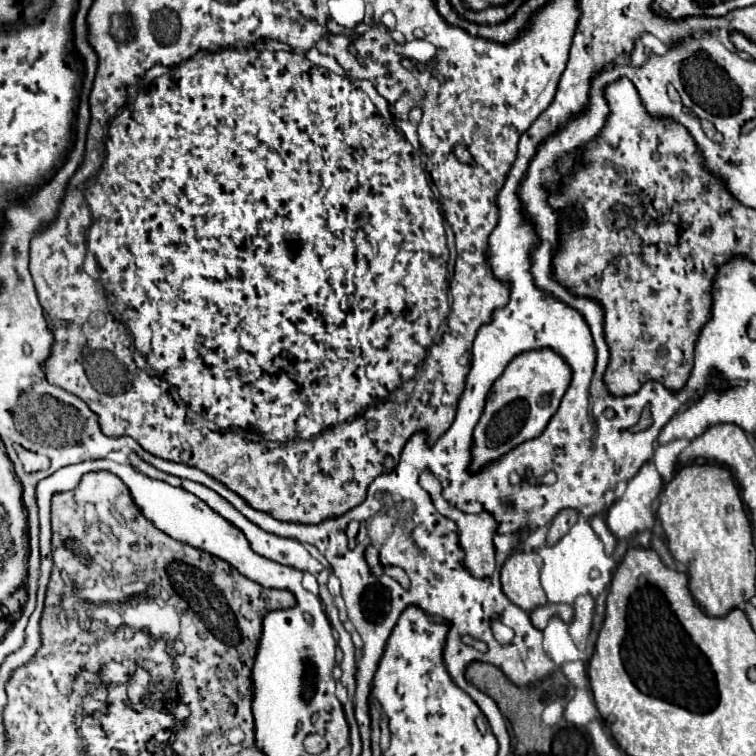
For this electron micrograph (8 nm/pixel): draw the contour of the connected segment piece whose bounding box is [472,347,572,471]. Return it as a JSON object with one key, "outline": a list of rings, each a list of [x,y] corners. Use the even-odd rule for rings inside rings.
{"outline":[[[532,349],[516,355],[504,373],[496,379],[486,409],[474,429],[474,447],[472,447],[472,471],[478,471],[482,465],[502,457],[516,445],[538,437],[552,415],[556,413],[568,385],[572,381],[572,369],[568,363],[552,349]]]}

